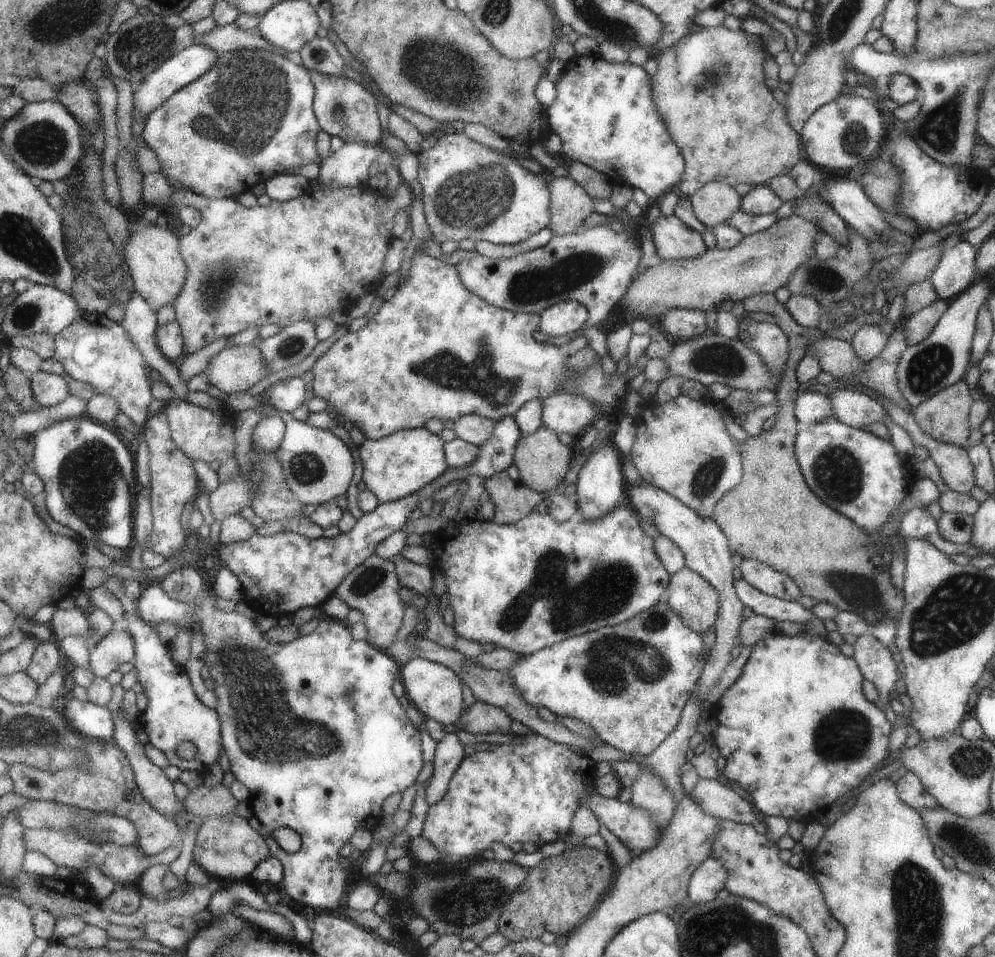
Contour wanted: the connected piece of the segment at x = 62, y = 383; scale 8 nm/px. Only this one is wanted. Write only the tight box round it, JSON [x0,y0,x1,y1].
[32,370,72,407]

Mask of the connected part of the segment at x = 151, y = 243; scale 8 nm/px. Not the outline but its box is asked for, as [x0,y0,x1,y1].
[126,223,188,311]

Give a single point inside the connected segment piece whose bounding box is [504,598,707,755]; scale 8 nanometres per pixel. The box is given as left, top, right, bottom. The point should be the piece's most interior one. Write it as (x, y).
(629, 682)

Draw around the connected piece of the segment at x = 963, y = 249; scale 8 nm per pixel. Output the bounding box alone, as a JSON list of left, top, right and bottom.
[929,239,979,302]

